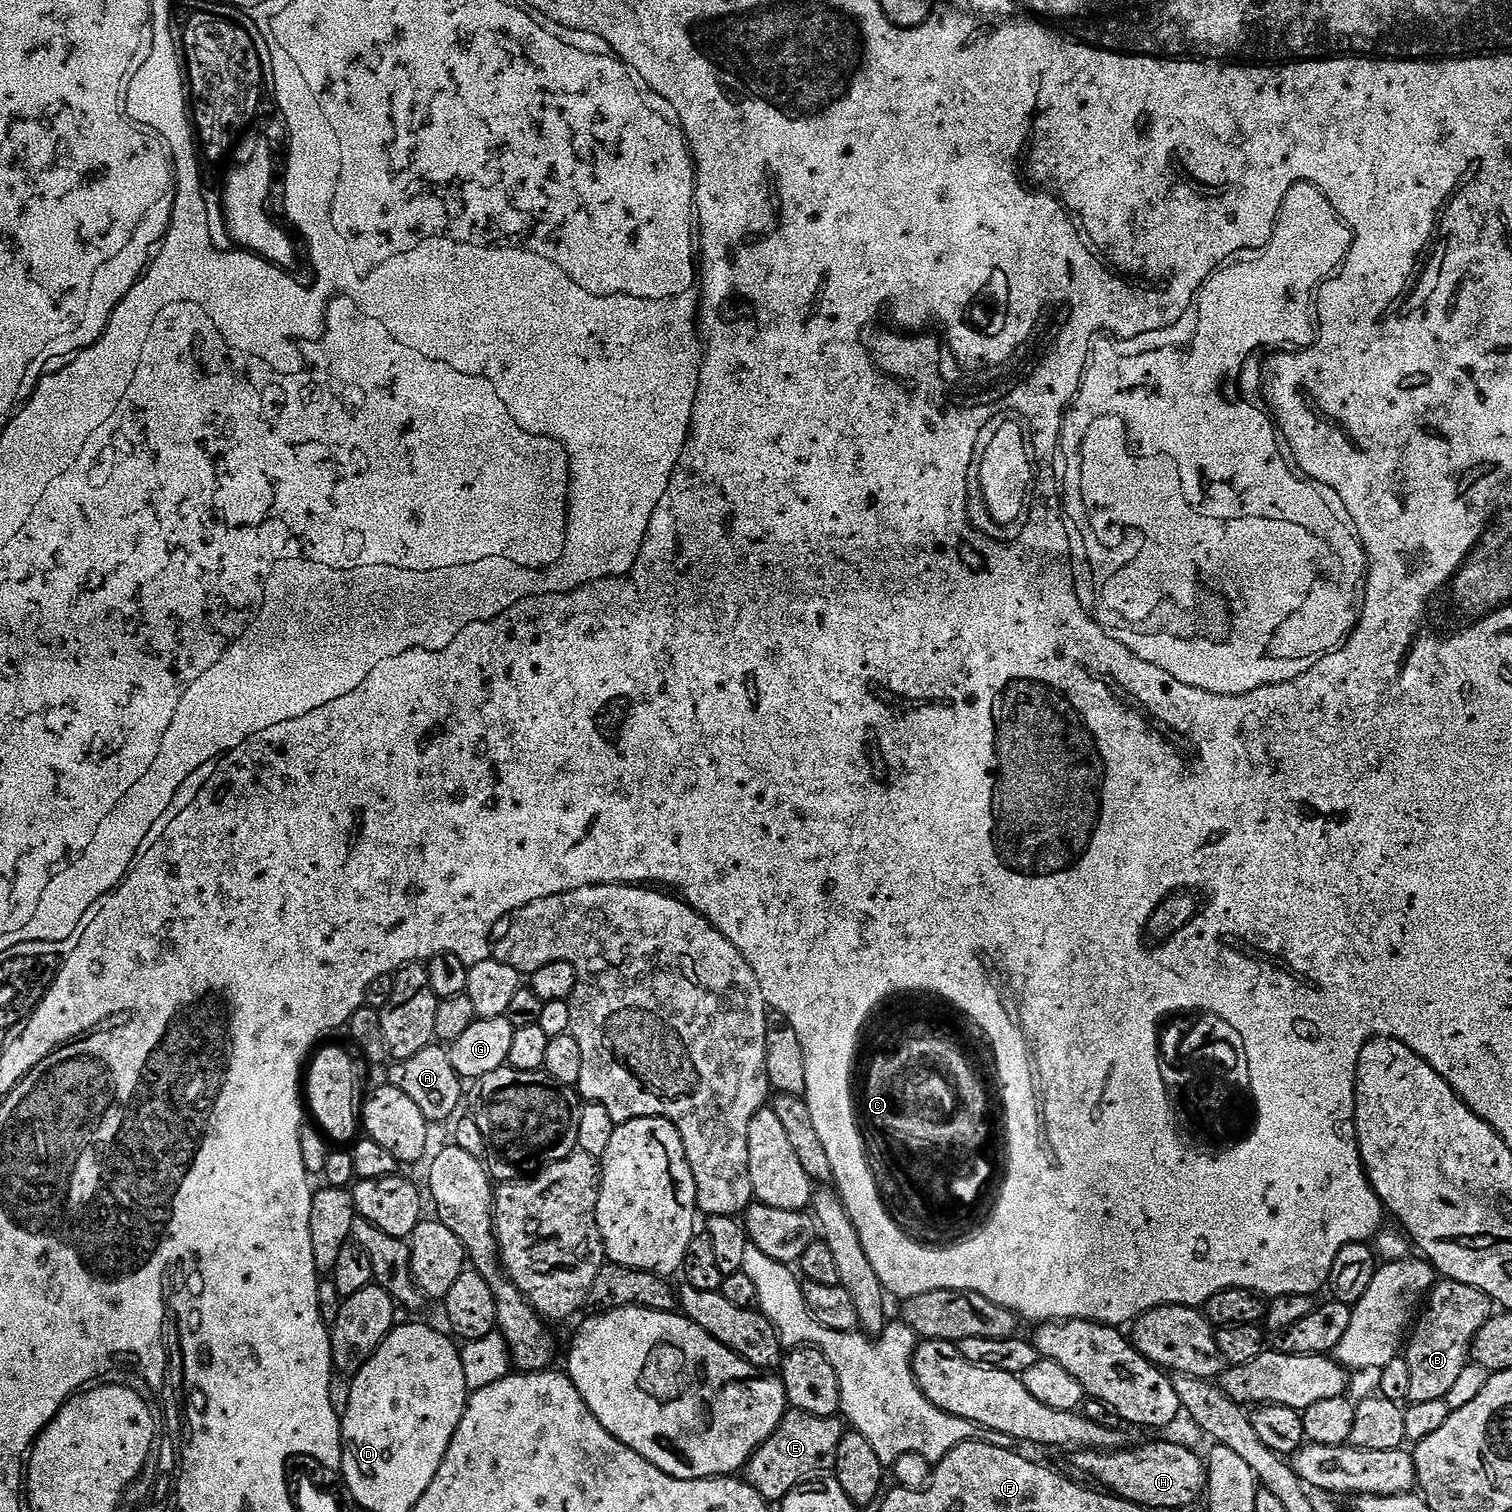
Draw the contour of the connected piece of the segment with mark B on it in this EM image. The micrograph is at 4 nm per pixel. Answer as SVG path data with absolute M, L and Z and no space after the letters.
M1441 1279L1426 1300L1406 1340L1406 1359L1410 1366L1408 1404L1434 1402L1450 1394L1450 1386L1454 1386L1458 1374L1470 1362L1472 1340L1494 1314L1494 1301L1487 1294L1457 1280Z

